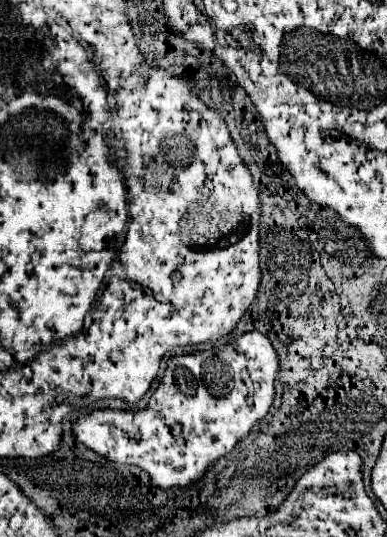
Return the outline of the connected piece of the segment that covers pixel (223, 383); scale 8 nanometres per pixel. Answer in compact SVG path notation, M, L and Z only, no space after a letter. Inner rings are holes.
M258 331L244 333L236 341L224 345L220 351L198 351L192 355L176 355L168 361L168 369L160 387L152 393L152 399L142 411L94 411L92 415L80 417L74 425L76 441L82 441L88 449L108 457L110 461L136 465L148 473L150 481L160 489L186 489L198 483L220 457L228 455L230 449L260 421L274 403L274 383L280 371L280 357L272 347L270 339Z

